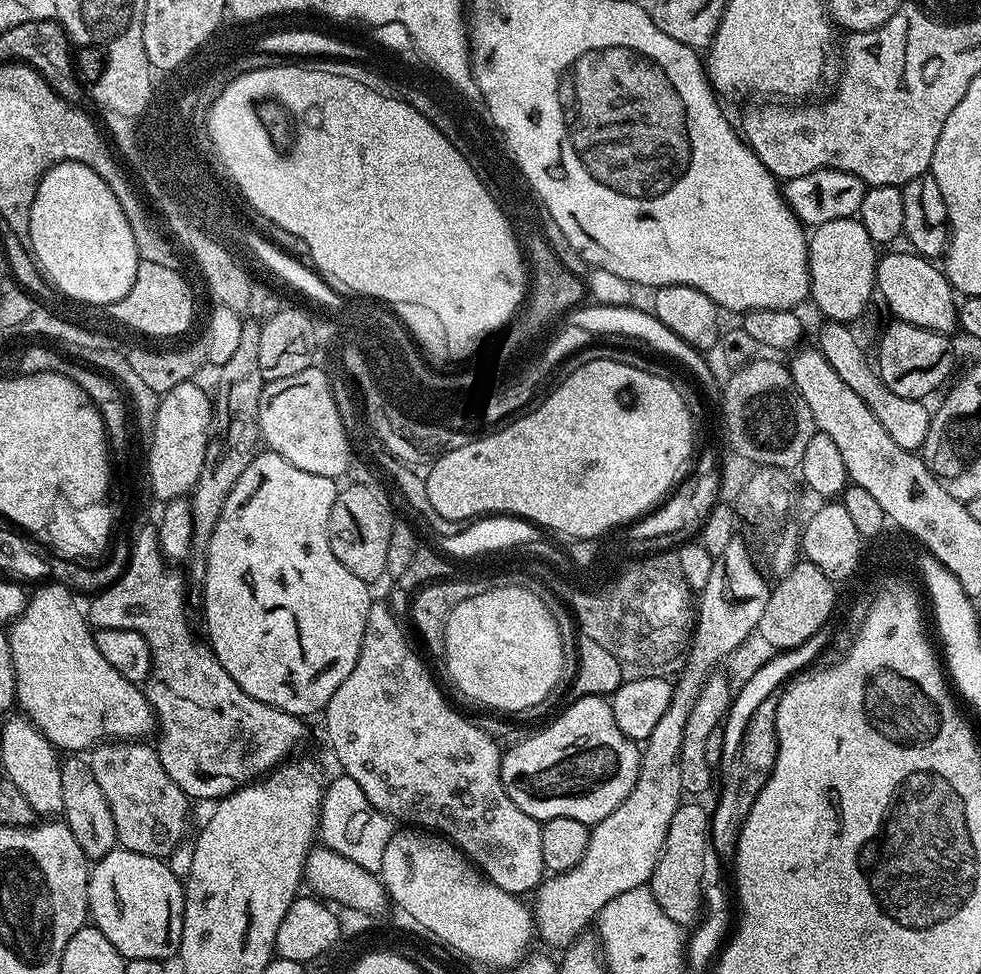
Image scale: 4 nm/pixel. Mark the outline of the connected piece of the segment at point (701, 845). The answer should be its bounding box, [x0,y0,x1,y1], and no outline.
[650,802,722,926]

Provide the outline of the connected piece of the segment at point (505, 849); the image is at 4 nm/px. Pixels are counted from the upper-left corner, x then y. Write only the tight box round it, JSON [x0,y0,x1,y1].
[322,602,546,897]

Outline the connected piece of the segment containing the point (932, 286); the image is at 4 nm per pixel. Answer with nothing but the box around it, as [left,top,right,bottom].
[876,250,958,333]

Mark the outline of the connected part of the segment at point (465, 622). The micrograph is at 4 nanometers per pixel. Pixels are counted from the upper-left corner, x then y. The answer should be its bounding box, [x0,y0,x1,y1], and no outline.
[442,586,563,714]

